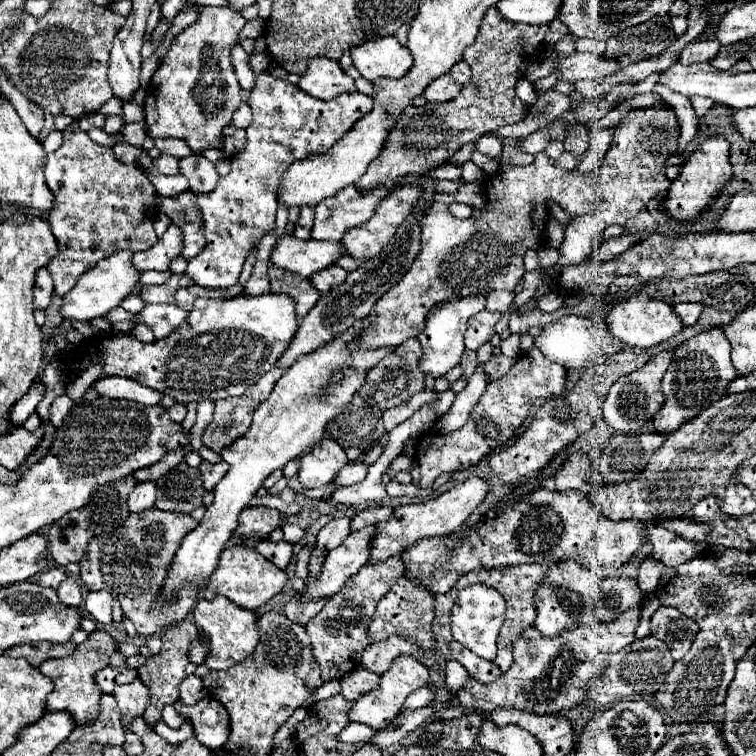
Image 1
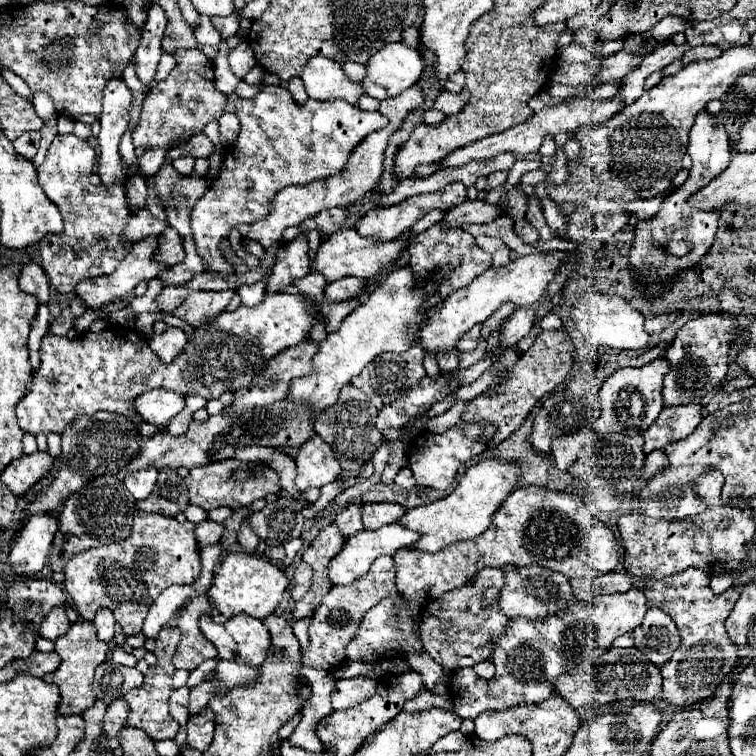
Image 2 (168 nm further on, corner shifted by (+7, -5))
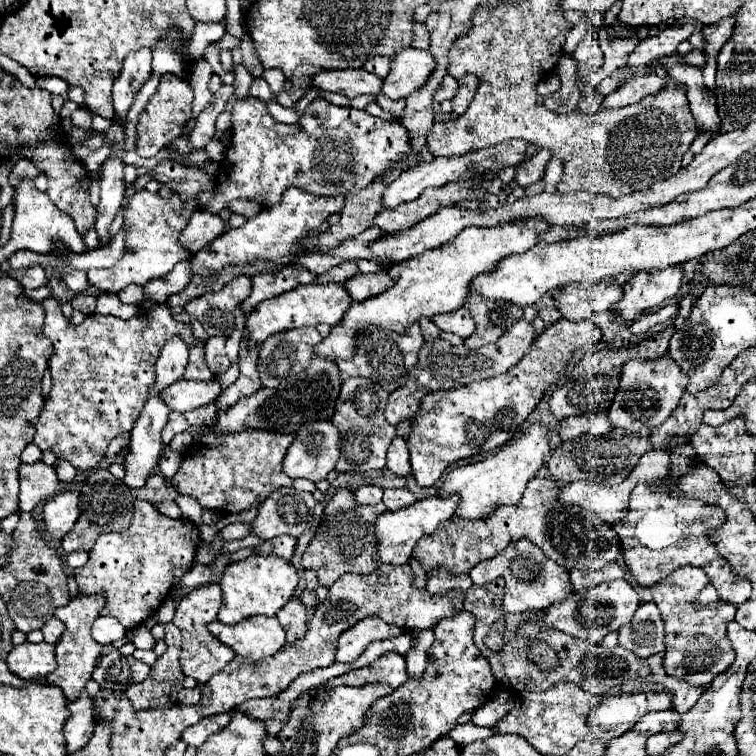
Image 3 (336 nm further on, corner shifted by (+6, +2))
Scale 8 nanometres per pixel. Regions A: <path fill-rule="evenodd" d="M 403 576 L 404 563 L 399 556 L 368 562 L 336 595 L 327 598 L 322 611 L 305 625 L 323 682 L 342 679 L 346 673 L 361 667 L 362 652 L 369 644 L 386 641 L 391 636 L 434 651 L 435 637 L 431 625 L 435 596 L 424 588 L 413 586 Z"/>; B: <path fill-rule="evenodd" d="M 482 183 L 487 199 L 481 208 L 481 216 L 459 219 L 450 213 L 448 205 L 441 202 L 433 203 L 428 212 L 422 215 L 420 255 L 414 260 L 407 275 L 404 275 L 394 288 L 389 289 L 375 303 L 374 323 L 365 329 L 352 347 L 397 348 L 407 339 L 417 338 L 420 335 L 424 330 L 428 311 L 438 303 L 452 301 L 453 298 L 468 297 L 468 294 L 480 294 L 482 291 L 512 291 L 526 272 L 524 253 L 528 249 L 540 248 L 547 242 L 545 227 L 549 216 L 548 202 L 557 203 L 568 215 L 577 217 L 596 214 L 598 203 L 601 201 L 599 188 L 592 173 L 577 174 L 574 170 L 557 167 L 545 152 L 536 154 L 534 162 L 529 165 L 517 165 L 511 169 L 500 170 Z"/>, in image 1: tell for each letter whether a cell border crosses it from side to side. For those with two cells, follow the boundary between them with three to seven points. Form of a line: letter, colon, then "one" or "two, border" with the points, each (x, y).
A: two, border (402, 575), (375, 605), (375, 611), (367, 625), (366, 636), (369, 643)
B: one

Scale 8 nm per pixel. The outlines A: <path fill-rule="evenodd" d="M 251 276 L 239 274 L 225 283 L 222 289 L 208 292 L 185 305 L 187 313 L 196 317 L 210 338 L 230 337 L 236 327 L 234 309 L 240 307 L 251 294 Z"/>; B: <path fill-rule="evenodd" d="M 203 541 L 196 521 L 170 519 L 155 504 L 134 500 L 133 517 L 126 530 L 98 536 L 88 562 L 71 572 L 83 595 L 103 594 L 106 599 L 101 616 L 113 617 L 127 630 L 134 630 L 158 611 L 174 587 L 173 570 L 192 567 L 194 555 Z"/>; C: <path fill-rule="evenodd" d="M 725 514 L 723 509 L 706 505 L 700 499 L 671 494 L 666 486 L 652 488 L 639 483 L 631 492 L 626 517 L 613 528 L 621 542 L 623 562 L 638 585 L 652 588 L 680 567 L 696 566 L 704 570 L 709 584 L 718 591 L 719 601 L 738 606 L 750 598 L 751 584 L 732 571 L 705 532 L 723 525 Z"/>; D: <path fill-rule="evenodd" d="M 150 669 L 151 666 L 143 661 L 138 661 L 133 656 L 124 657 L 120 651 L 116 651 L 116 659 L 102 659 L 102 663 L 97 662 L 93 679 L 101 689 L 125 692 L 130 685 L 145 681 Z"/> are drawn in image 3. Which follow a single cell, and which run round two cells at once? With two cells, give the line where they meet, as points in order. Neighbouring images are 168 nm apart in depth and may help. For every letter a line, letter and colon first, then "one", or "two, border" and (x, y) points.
A: one
B: one
C: one
D: one

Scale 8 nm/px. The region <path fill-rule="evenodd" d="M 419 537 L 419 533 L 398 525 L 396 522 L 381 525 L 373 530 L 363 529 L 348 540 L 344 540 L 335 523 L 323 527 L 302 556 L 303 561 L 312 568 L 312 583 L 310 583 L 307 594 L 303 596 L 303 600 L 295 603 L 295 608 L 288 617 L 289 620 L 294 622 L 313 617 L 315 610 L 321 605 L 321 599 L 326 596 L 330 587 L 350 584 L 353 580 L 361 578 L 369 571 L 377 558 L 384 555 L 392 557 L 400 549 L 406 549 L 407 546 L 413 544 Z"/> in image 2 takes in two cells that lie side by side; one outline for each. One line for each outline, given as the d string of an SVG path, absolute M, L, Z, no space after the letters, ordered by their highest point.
M396 522L387 525L381 525L377 529L373 530L361 530L355 536L346 540L343 548L339 550L339 553L329 561L327 565L327 576L330 582L330 587L346 585L353 582L357 578L364 576L373 562L380 558L380 556L388 555L394 556L400 549L406 549L407 546L413 544L420 537L420 534L414 530L409 530Z
M335 523L323 527L311 541L311 546L304 552L302 559L312 568L312 583L310 583L307 594L303 596L303 600L295 603L295 608L288 617L291 622L313 617L315 610L321 605L321 599L330 589L327 565L343 548L345 542L346 540Z

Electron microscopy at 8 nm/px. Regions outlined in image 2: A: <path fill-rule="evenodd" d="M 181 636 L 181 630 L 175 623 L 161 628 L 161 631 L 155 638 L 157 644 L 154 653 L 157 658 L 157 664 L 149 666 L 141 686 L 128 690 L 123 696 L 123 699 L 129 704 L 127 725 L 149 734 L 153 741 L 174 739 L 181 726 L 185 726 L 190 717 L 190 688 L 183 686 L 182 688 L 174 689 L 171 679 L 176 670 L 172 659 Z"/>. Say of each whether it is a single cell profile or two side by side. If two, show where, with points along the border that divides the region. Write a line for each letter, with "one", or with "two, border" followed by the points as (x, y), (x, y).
A: two, border (173, 688), (167, 701), (169, 713), (181, 725)

